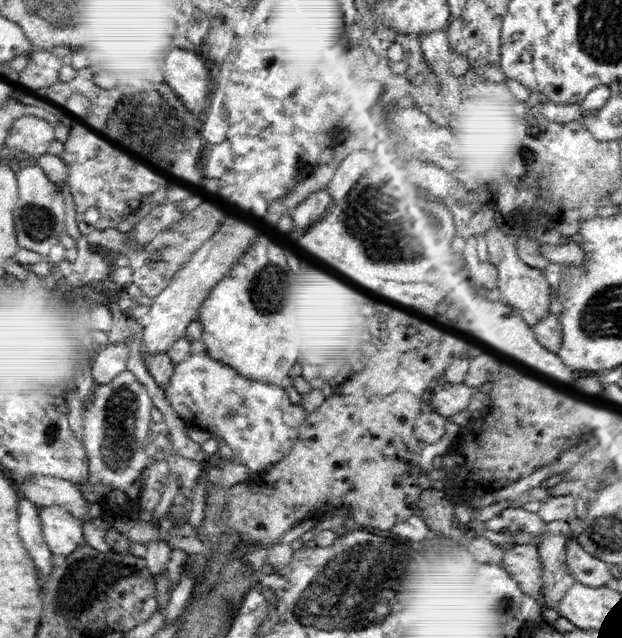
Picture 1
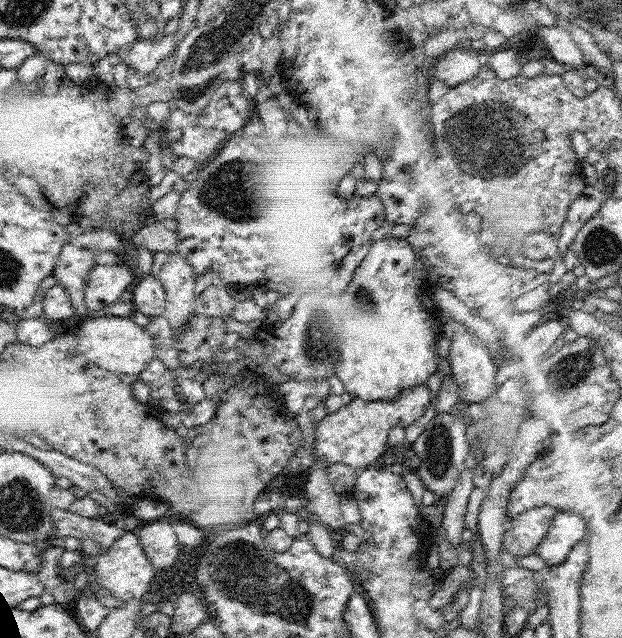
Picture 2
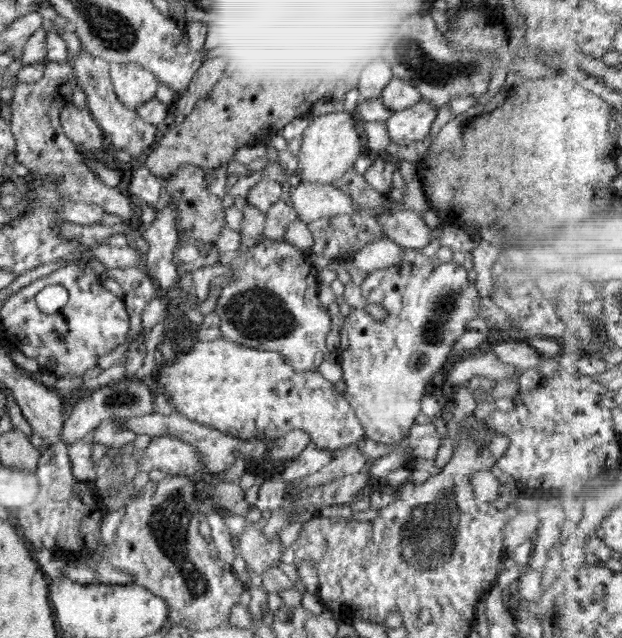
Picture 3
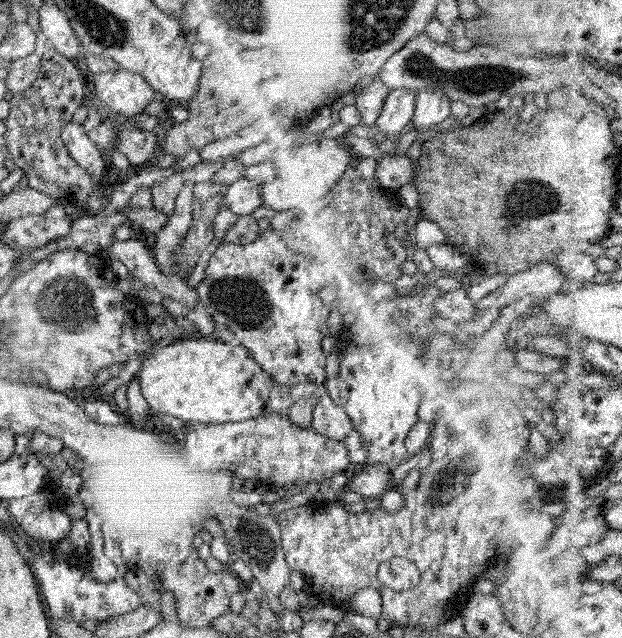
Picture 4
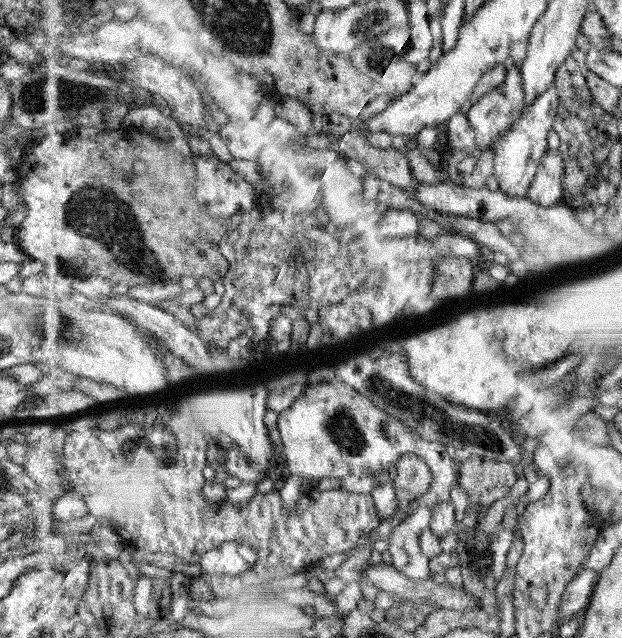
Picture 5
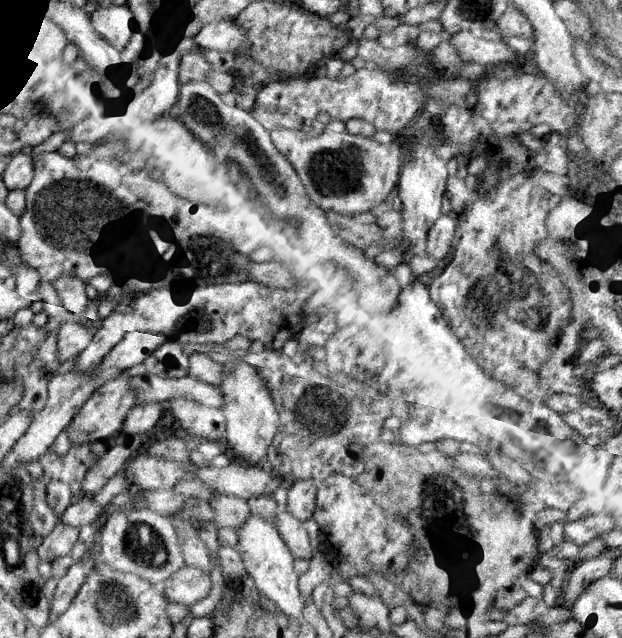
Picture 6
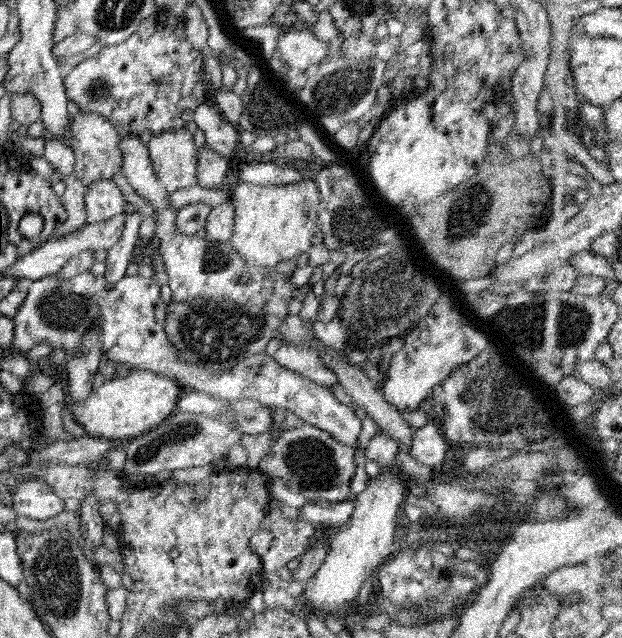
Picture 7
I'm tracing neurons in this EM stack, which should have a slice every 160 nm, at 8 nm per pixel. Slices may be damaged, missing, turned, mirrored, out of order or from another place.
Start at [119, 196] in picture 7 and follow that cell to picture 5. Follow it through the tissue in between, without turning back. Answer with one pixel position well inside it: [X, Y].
[548, 189]

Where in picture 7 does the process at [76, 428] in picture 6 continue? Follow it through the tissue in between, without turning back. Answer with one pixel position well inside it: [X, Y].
[172, 153]

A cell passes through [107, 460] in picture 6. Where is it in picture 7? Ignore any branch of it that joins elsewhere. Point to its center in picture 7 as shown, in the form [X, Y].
[220, 136]

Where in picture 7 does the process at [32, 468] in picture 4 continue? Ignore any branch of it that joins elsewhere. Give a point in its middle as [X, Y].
[30, 498]

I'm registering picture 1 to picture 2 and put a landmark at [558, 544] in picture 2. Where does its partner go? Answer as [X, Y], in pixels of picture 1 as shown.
[46, 529]

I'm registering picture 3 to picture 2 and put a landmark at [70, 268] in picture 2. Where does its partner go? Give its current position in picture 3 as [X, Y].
[431, 112]

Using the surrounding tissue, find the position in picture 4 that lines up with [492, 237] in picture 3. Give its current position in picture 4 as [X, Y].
[496, 245]

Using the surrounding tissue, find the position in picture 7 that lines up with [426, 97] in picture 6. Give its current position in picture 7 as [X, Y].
[346, 563]

